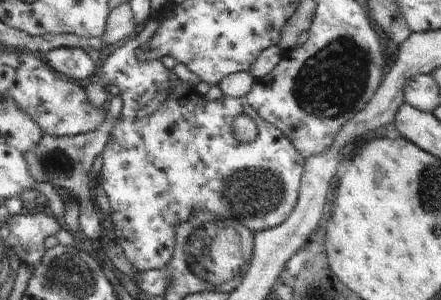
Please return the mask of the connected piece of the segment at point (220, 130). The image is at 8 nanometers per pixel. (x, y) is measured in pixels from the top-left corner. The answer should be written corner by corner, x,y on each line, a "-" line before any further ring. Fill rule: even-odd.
148,18
142,32
134,40
112,54
104,54
96,72
96,80
100,80
104,86
116,84
122,90
120,96
124,106
118,126
114,128
114,136
102,154
102,172
98,184
104,188
110,200
112,238
124,250
126,260
136,272
162,270
174,254
176,226
200,210
218,214
220,224
224,224
224,218
238,218
254,234
280,226
298,202
300,180
306,164
294,144
290,144
290,140
276,126
260,118
246,98
222,98
218,102
194,104
198,96
194,88
178,82
174,74
160,64
160,60
142,60
140,50
152,40
158,26
160,22
156,18
-
238,114
250,116
258,126
258,136
252,144
234,142
230,122

